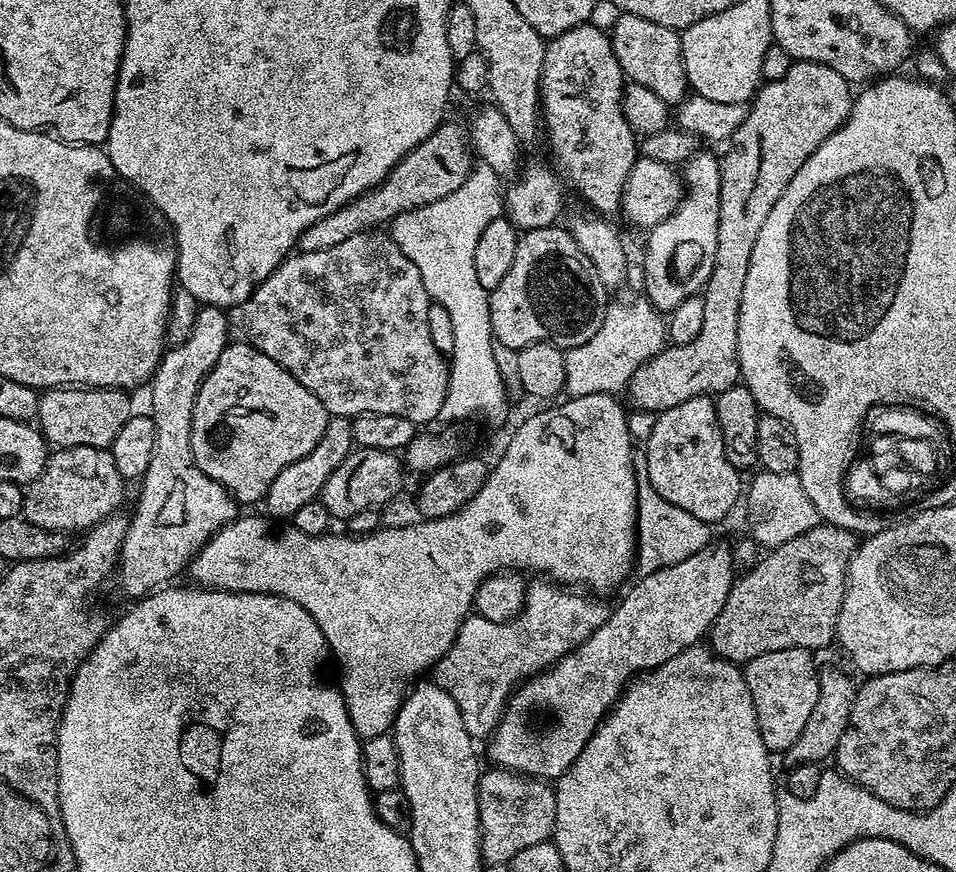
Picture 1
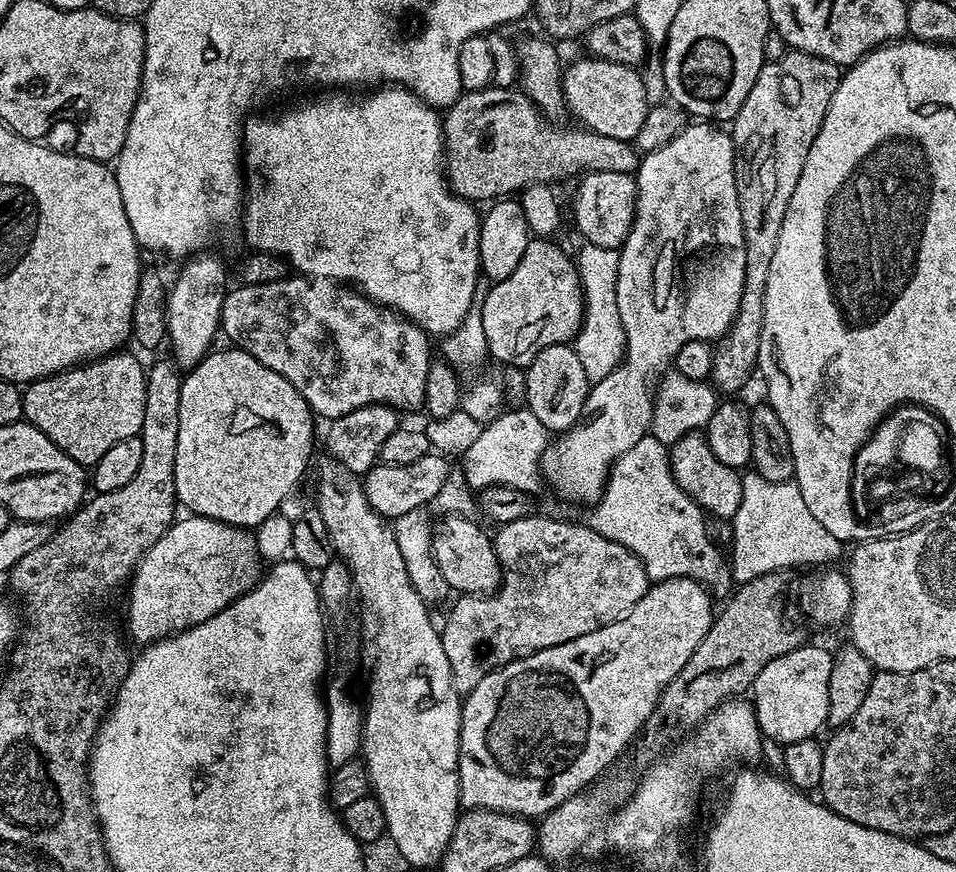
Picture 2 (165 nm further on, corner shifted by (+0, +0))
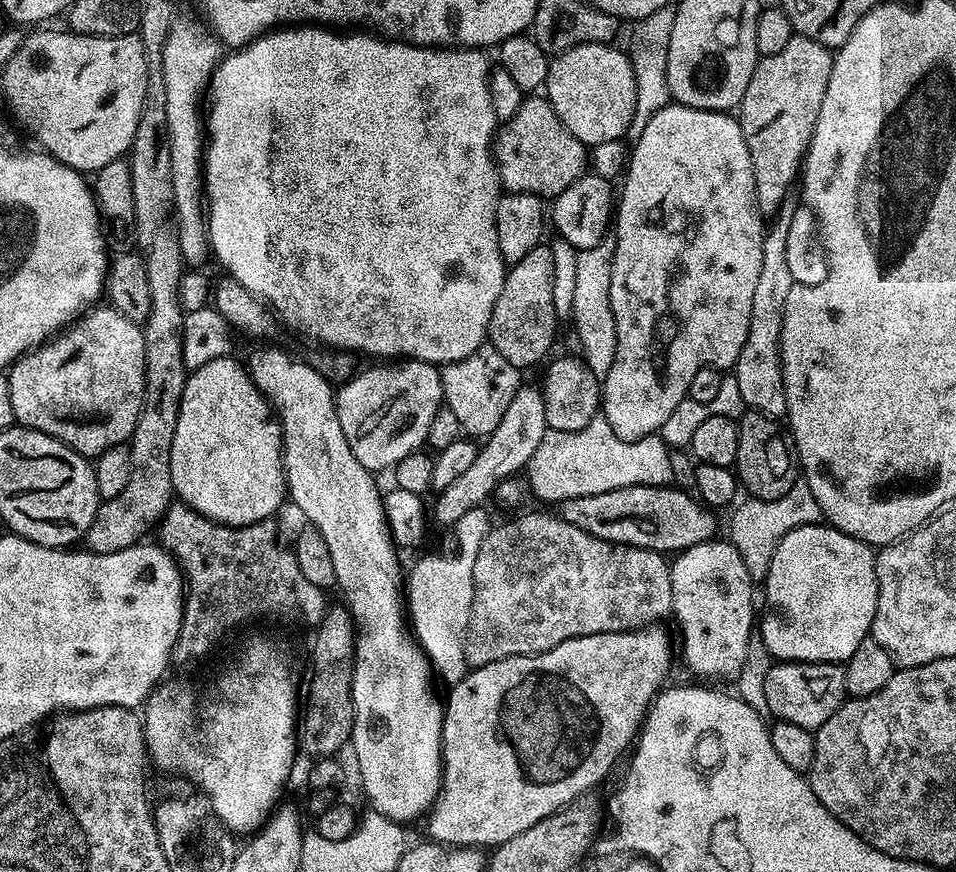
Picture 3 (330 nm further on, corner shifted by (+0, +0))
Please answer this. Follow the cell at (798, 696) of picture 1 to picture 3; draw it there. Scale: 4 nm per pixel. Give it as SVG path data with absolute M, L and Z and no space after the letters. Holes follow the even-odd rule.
M785 660L773 663L771 666L773 668L764 676L764 700L768 703L768 708L773 712L776 720L794 722L794 726L815 730L821 728L826 718L830 718L830 714L837 712L846 699L844 668L840 664L815 664L814 662Z

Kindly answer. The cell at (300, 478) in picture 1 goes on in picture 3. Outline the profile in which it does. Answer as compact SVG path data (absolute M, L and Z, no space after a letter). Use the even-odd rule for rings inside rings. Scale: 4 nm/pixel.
M407 358L377 364L380 364L377 368L357 371L341 383L344 384L341 388L335 389L342 434L346 434L350 450L354 450L354 458L373 474L395 469L406 454L421 451L428 439L430 422L434 422L434 414L444 404L437 365Z

